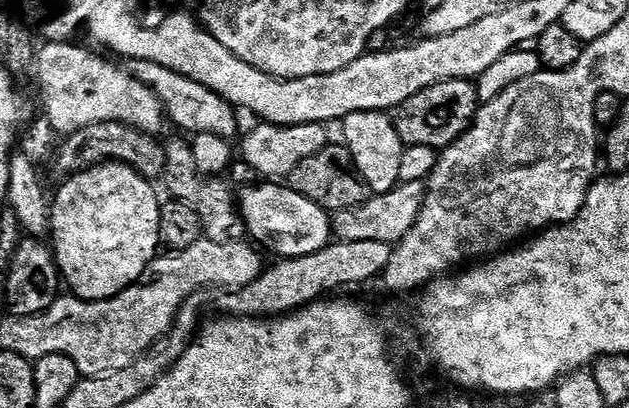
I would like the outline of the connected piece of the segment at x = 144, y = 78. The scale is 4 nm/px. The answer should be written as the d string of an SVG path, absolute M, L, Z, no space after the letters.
M132 60L129 65L129 72L141 83L145 83L145 87L149 87L153 91L153 95L159 97L166 120L170 124L172 121L177 128L184 129L187 135L205 133L221 135L228 139L235 139L235 136L237 136L236 138L240 136L240 114L235 106L229 104L221 95L209 91L209 87L201 87L201 83L197 83L185 75L181 75L177 71L169 71L169 67L161 67L157 63L149 61Z

